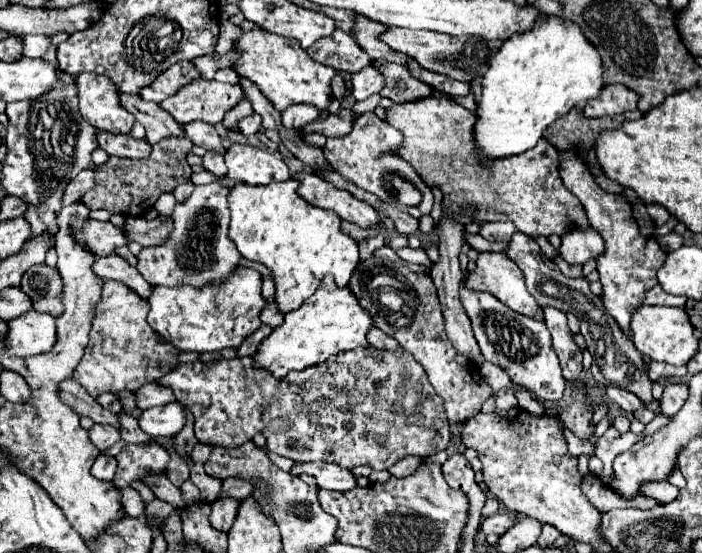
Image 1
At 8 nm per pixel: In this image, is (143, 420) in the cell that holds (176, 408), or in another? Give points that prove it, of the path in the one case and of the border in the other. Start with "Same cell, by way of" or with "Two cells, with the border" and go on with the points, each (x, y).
Same cell, by way of (167, 426), (143, 421)

